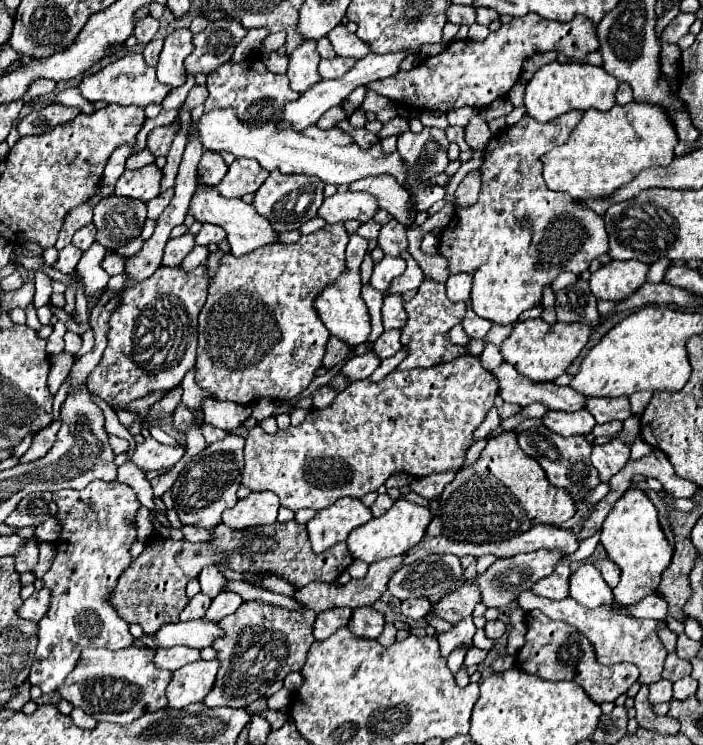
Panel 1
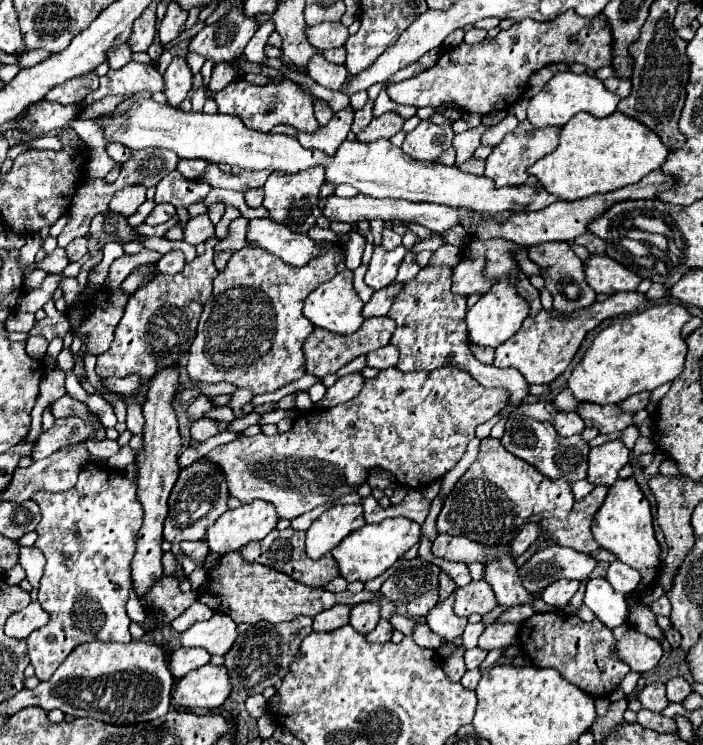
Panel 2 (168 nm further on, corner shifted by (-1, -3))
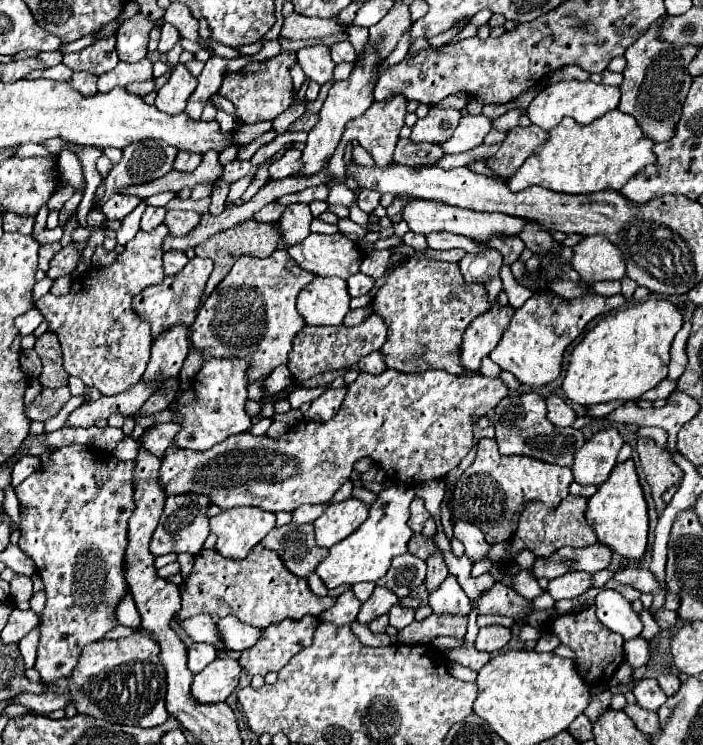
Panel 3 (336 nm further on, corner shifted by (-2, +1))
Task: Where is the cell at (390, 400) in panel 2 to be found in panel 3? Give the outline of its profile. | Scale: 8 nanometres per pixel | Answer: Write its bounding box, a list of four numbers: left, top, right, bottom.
[160,370,508,512]

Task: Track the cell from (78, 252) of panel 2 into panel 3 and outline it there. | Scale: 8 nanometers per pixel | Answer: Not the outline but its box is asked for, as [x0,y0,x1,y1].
[46,244,78,280]

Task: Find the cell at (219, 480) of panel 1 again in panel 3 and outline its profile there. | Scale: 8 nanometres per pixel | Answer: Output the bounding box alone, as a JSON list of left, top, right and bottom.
[150,494,210,556]

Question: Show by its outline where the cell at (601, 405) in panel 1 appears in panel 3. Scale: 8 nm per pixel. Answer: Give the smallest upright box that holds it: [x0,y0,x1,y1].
[642,378,676,402]

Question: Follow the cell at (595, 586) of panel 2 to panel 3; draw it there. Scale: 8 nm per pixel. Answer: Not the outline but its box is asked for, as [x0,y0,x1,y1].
[596,590,642,640]

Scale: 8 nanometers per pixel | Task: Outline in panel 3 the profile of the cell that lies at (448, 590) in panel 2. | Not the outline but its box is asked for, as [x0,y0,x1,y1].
[408,534,436,560]

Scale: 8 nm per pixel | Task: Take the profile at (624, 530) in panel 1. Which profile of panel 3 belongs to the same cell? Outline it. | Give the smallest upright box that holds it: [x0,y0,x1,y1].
[586,460,648,560]

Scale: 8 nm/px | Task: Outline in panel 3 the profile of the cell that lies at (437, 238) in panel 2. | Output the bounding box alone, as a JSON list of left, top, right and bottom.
[360,248,392,280]

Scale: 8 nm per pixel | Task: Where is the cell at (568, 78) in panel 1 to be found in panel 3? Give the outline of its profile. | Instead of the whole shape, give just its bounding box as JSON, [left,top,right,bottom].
[528,80,620,130]

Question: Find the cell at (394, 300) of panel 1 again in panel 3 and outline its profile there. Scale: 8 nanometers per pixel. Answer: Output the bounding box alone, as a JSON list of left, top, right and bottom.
[288,314,386,384]

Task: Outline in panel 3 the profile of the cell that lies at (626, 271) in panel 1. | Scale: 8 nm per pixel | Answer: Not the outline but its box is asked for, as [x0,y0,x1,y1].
[570,236,626,284]

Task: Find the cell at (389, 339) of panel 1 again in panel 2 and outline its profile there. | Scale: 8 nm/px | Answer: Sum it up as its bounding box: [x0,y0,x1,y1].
[367,344,399,370]

